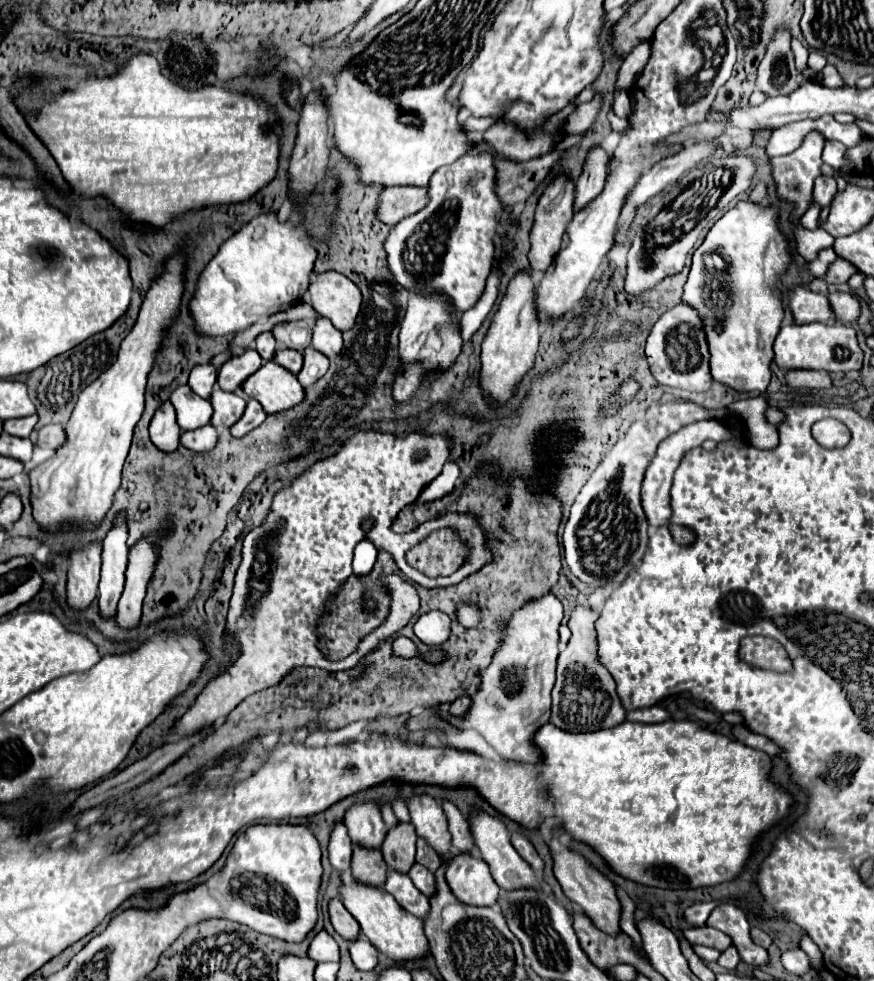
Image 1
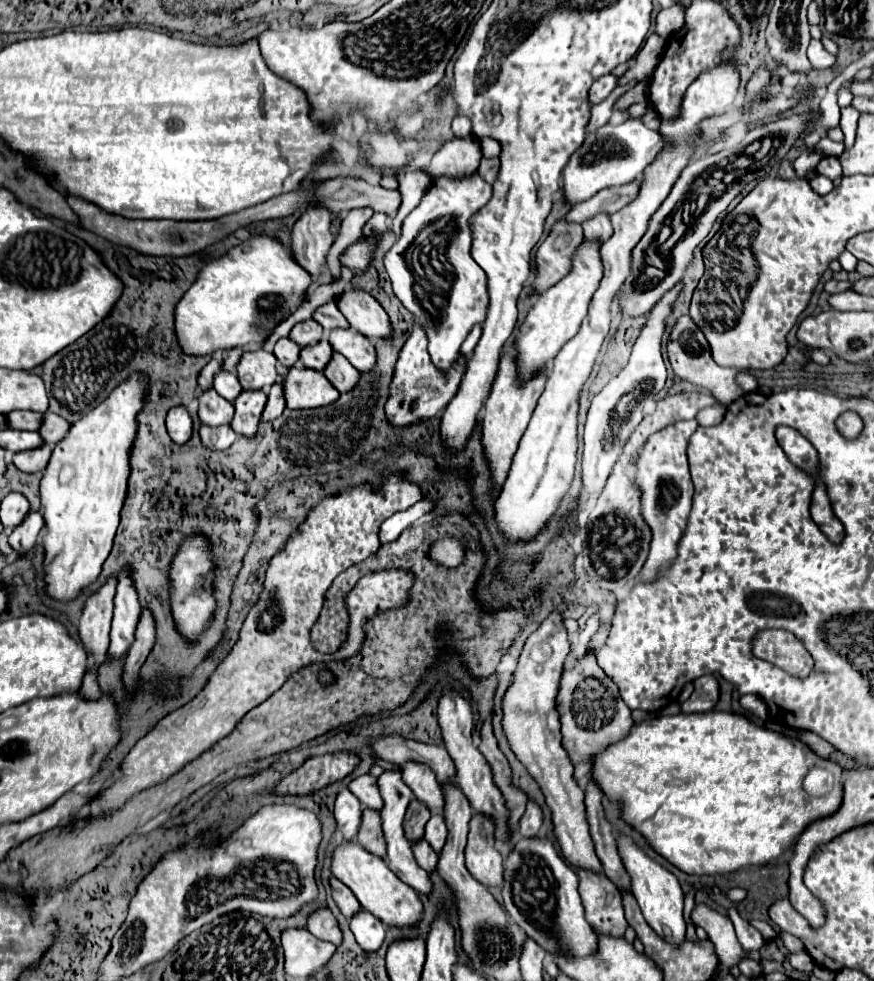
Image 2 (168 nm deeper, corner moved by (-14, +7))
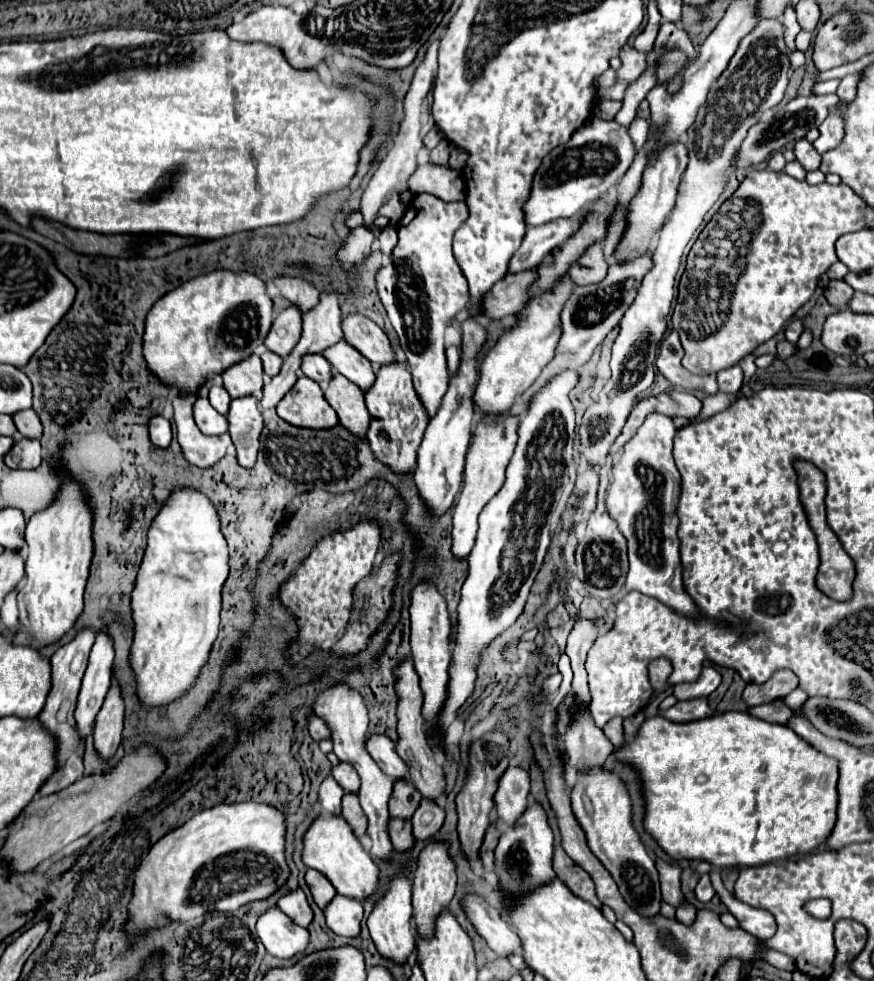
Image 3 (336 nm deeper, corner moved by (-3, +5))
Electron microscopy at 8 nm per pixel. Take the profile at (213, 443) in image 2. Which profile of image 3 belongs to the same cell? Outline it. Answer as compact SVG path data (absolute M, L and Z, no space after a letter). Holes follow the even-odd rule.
M173 395L173 407L175 407L175 425L177 425L177 441L183 449L185 459L199 467L199 469L209 469L213 467L221 457L225 457L227 447L231 445L229 435L219 435L219 437L203 437L201 431L197 429L193 418L193 403L195 395Z

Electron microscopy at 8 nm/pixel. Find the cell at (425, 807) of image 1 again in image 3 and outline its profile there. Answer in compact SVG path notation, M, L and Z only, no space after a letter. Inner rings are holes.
M369 735L365 741L367 753L375 759L375 763L381 767L381 771L393 779L405 779L407 777L407 765L399 759L395 745L385 735Z

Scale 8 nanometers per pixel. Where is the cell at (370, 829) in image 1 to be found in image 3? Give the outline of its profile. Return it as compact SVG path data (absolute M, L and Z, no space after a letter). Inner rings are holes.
M339 763L331 769L331 775L333 779L345 789L345 791L351 791L351 793L357 793L359 791L359 775L357 771L349 765L349 763Z

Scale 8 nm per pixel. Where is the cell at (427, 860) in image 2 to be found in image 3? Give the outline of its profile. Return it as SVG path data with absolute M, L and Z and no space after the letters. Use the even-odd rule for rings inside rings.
M391 817L387 823L387 833L389 833L389 839L397 851L407 851L415 843L415 839L411 835L411 821L409 819Z

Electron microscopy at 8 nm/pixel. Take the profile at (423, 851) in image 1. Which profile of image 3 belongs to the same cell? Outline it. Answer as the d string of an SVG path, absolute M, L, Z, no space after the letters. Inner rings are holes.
M421 799L419 809L411 817L415 839L433 837L443 825L443 819L445 819L445 811L443 807L439 807L439 803L435 803L433 799Z

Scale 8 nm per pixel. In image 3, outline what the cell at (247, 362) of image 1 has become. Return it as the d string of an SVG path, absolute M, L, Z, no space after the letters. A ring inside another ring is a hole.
M251 355L235 367L229 367L223 375L223 387L231 395L231 399L253 395L255 391L263 389L263 367L261 359L257 355Z

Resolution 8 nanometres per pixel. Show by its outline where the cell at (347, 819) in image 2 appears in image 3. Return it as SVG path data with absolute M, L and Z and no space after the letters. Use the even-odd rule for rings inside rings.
M331 775L327 779L323 779L323 783L319 787L319 799L321 799L323 809L337 815L343 795L345 795L345 791L339 787L339 783L335 783L335 779L331 779Z

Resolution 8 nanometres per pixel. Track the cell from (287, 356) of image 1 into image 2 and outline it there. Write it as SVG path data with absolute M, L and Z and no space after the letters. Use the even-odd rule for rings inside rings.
M322 339L316 345L306 345L300 349L300 363L304 367L322 371L326 367L326 363L330 361L330 355L332 355L332 347L326 339Z

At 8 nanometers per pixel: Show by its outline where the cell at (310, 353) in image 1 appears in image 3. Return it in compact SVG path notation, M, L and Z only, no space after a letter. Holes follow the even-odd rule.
M333 375L331 383L325 389L325 401L337 411L339 423L359 439L367 439L367 429L371 423L371 415L365 407L363 391L355 387L343 375Z

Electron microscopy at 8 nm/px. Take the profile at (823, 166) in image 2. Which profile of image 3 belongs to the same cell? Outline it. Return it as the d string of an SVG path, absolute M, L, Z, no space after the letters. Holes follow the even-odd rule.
M799 139L795 141L795 157L797 161L805 167L805 171L815 171L819 169L819 159L821 155L817 153L817 149L807 141L807 139Z

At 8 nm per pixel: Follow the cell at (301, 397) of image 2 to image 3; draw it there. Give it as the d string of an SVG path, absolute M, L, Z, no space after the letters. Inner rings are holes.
M307 377L305 391L297 393L291 389L277 405L277 415L295 427L307 429L331 429L339 423L333 407L323 397L319 383Z

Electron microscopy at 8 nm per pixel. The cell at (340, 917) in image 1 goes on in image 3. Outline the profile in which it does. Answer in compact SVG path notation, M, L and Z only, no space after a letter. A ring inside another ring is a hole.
M307 869L305 881L307 881L307 885L309 885L309 891L311 891L315 903L317 903L321 909L329 903L329 899L333 899L333 897L337 895L337 891L335 891L335 887L331 885L331 881L329 881L323 873L319 873L319 871L315 871L315 869Z

